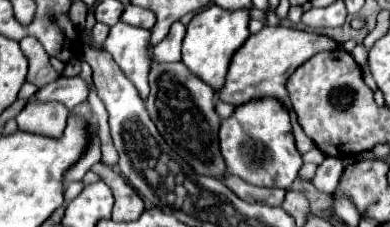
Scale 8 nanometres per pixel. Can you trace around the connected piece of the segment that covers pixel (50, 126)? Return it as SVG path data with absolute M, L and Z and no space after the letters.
M29 101L25 105L25 109L17 115L17 125L21 131L33 131L39 135L59 137L59 135L63 135L67 115L69 115L69 111L61 103Z

